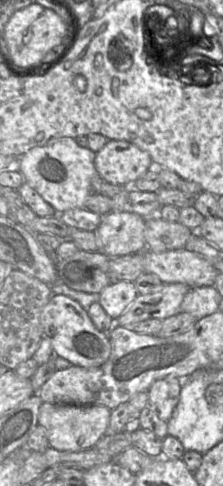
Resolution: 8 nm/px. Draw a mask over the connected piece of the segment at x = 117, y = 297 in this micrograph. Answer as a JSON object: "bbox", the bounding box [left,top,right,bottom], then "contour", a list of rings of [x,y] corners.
{"bbox":[98,281,138,320],"contour":[[[119,281],[110,283],[98,295],[98,302],[107,315],[117,320],[131,305],[138,293],[133,282]]]}

